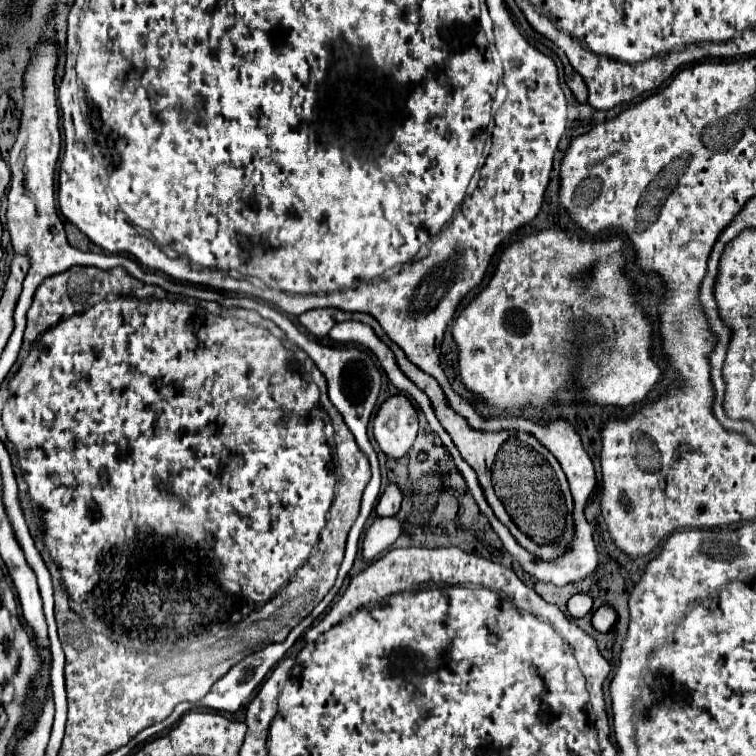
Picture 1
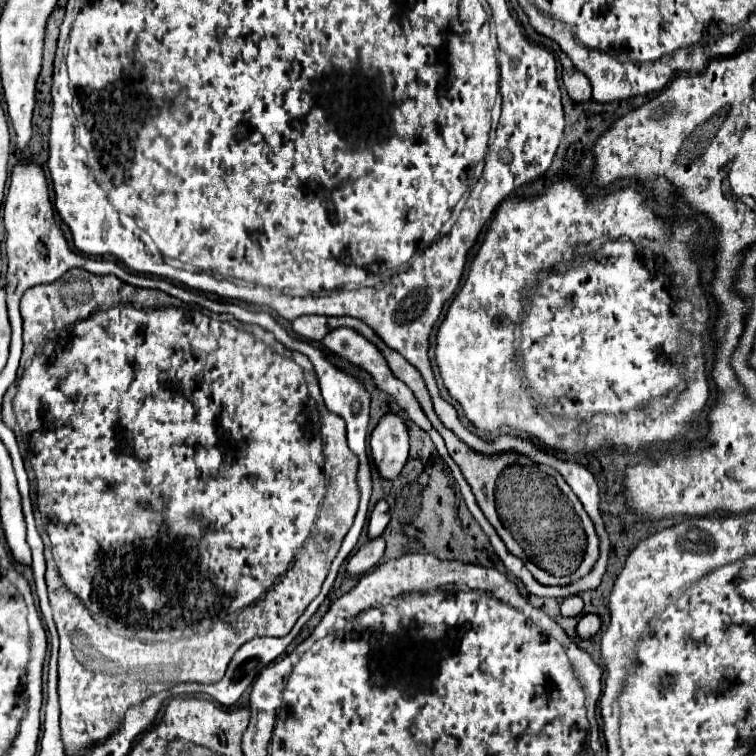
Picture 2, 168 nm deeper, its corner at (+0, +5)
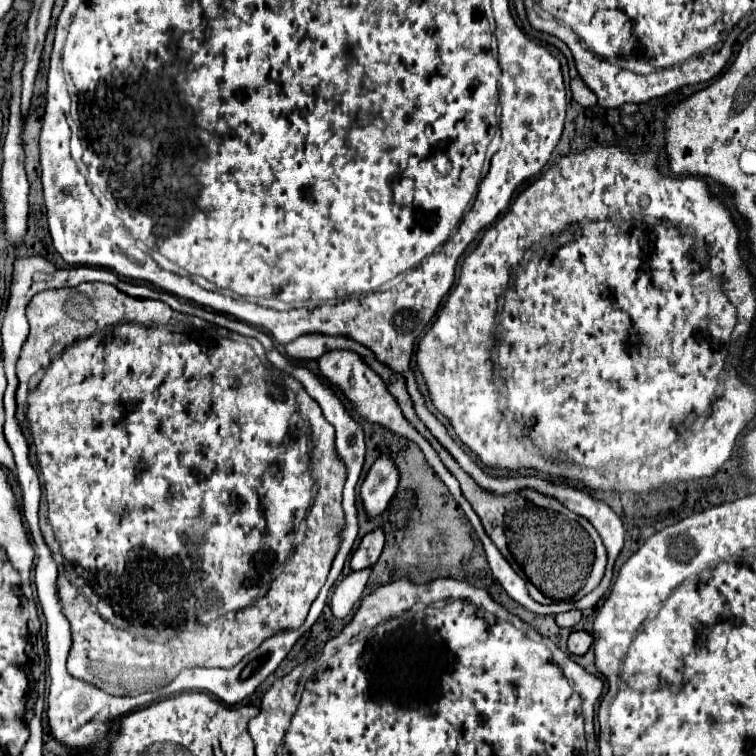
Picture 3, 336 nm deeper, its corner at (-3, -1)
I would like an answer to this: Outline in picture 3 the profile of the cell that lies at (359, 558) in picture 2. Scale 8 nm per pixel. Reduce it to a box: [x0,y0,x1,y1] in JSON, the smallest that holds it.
[332,568,372,618]

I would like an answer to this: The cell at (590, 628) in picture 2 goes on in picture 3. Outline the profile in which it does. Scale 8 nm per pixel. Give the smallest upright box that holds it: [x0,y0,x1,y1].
[568,630,592,656]

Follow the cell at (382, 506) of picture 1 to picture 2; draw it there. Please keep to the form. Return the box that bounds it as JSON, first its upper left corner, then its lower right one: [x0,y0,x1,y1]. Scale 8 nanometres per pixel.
[367,500,391,540]

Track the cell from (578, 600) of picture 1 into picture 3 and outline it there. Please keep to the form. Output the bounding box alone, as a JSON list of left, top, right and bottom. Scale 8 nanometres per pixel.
[556,610,582,628]

